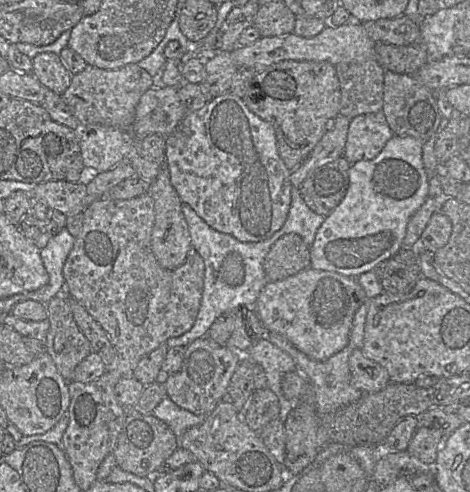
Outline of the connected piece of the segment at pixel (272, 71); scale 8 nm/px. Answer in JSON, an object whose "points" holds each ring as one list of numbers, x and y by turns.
{"points":[[284,60,255,72,242,99,252,113,273,126,279,155,286,167,294,171,339,114,341,91,333,64]]}

